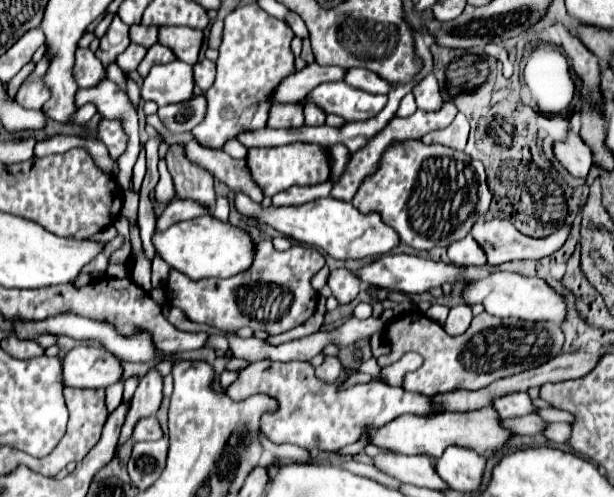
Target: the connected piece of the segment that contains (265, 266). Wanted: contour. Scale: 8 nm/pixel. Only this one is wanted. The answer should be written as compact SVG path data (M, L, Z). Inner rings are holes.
M262 239L256 243L256 257L248 271L228 279L192 281L188 275L170 269L164 289L168 303L180 307L190 321L206 323L230 333L250 327L252 331L280 335L302 325L314 315L318 291L312 289L310 281L322 267L324 255L314 247L292 245L288 251L276 251L270 239Z

